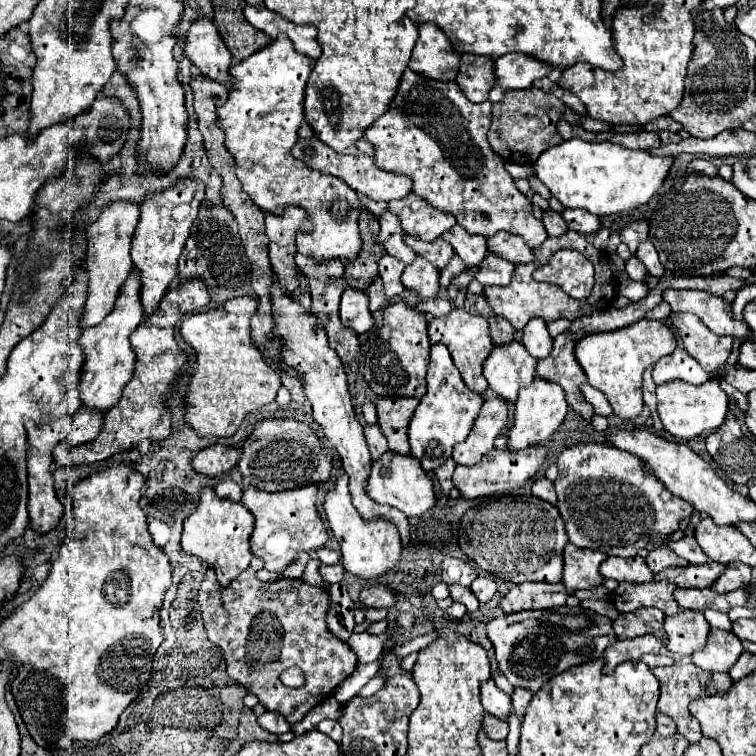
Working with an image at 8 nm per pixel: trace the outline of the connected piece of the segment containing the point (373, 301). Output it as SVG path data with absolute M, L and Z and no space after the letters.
M378 280L378 282L374 282L374 284L370 286L368 298L370 298L370 310L376 312L376 310L380 310L380 308L384 306L386 298L384 298L384 286L382 286L382 280Z

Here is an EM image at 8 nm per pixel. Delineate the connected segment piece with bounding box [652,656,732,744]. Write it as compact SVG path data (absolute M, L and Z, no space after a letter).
M678 656L676 662L672 666L666 666L666 668L654 668L652 670L654 676L658 678L660 682L660 700L658 700L658 712L670 716L676 726L678 726L678 734L682 734L684 738L688 738L690 744L696 744L698 738L702 738L702 732L700 732L700 724L690 716L688 712L688 706L692 700L698 700L698 698L704 698L704 696L710 696L710 694L718 694L718 692L726 692L730 690L732 686L732 680L728 674L722 674L718 680L714 674L710 672L702 672L700 668L696 668L690 658L686 656Z

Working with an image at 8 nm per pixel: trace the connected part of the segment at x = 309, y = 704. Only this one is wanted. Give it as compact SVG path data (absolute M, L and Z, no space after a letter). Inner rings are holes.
M254 558L230 588L222 588L210 568L198 592L198 604L210 642L224 652L230 678L258 696L266 710L282 714L288 724L296 724L356 670L356 654L328 630L328 590L290 578L260 582L256 580L260 568L264 568L262 560ZM290 666L304 670L306 684L302 688L282 686L278 676Z

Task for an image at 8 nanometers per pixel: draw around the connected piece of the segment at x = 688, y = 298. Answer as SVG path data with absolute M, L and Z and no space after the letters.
M666 290L664 300L672 306L672 312L690 312L716 334L728 334L742 342L752 338L748 324L734 318L730 304L722 296L710 296L702 290Z

